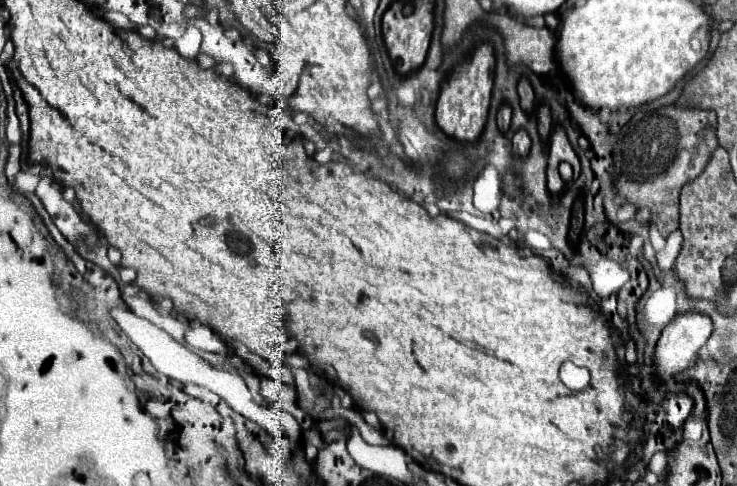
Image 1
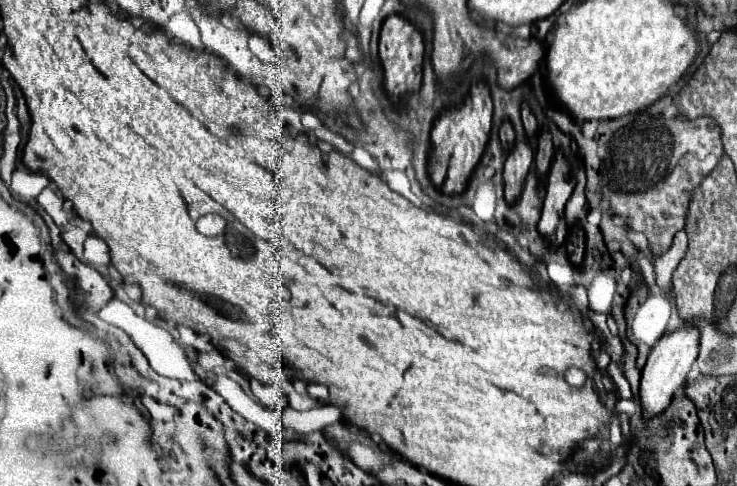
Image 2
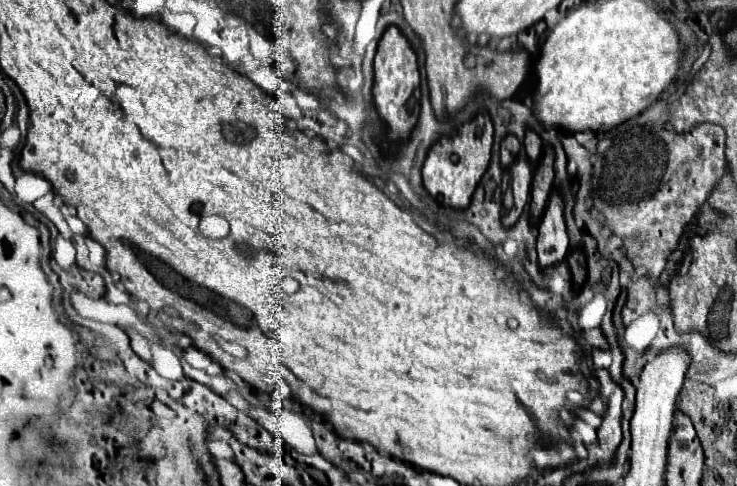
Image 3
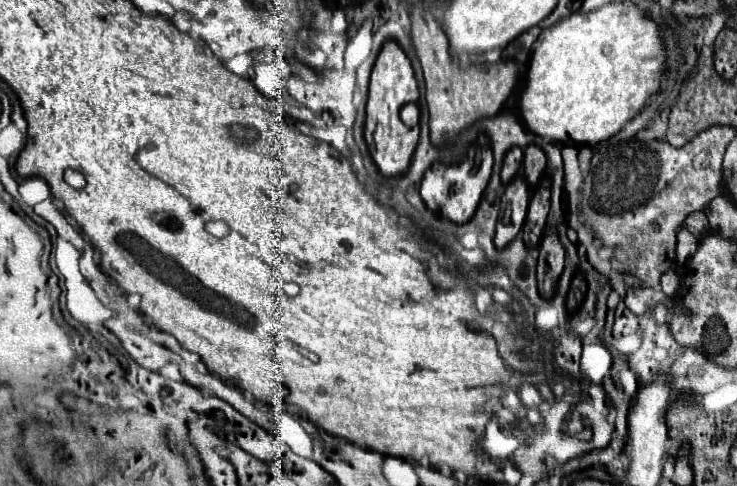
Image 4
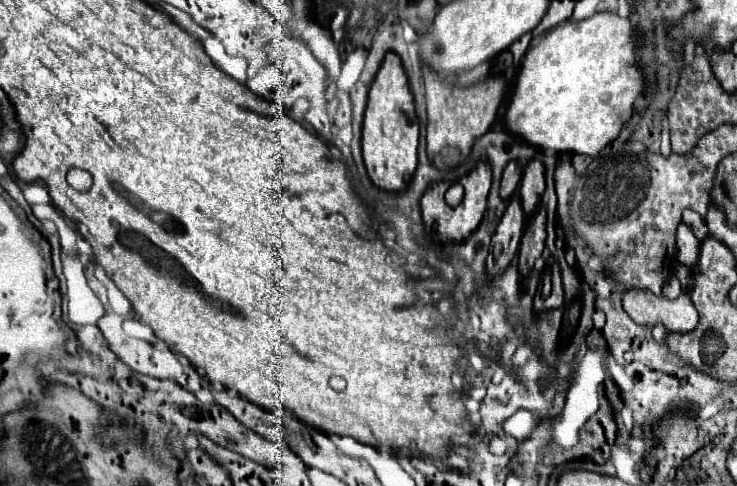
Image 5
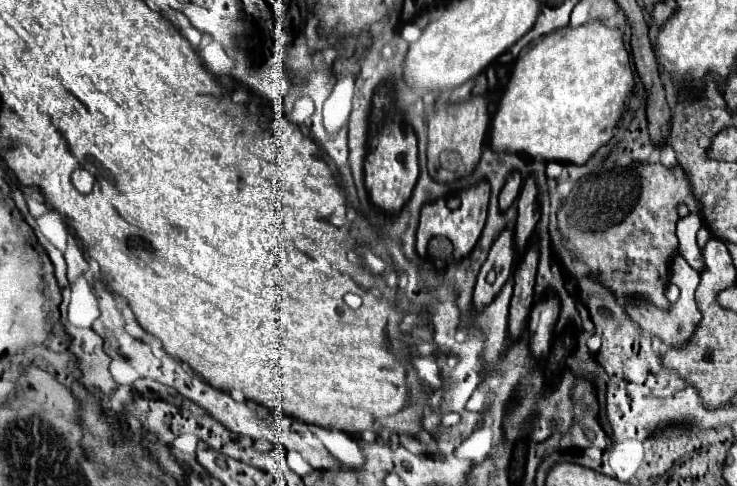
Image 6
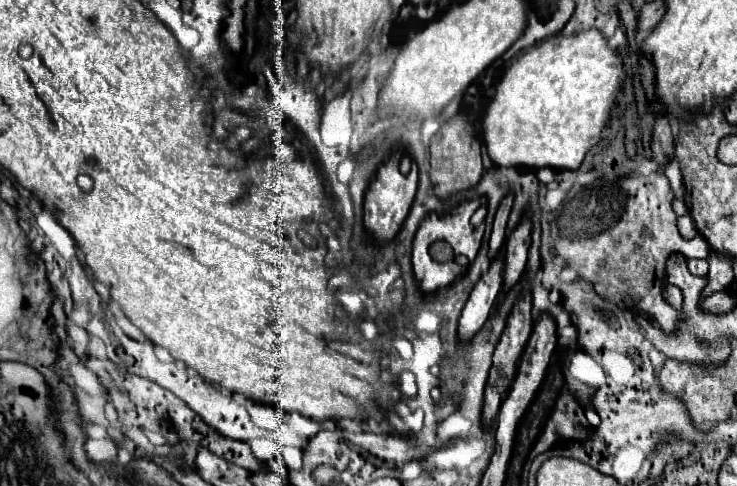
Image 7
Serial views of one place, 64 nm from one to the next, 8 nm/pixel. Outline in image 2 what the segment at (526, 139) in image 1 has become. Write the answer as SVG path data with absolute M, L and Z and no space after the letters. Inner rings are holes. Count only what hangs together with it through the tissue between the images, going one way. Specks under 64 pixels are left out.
M516 140L514 148L508 154L506 166L504 166L504 180L506 180L506 200L516 202L522 190L522 184L526 180L528 170L534 162L534 148L528 140Z

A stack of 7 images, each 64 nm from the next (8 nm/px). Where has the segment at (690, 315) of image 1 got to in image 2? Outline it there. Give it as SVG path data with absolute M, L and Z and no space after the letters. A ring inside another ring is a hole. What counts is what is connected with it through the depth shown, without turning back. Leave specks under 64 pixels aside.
M682 324L678 330L664 334L656 346L652 348L648 362L642 370L642 384L640 384L640 396L642 396L642 408L644 408L644 418L652 418L662 414L672 400L672 394L684 384L692 362L698 356L698 346L700 346L700 330L696 324Z

